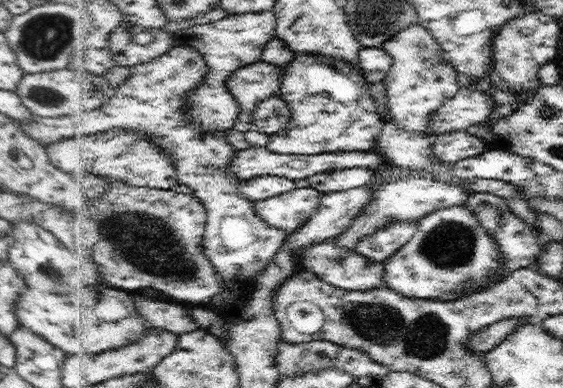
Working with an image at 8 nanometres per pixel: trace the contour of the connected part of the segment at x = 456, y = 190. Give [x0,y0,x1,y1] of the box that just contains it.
[337,176,470,250]

